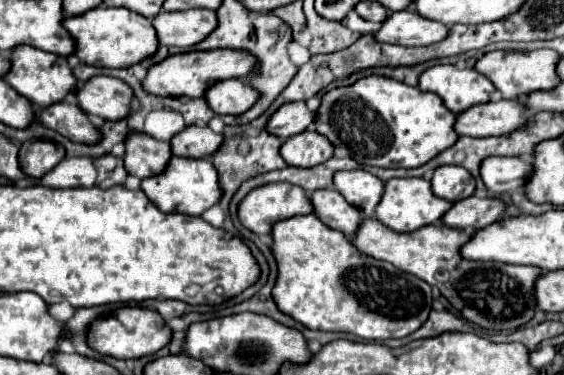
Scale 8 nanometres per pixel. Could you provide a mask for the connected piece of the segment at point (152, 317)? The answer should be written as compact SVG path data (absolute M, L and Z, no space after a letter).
M119 307L111 317L105 317L87 333L87 345L95 349L99 355L109 355L115 359L135 359L143 355L153 355L163 349L171 339L171 329L163 321L163 317L153 309L143 307Z

